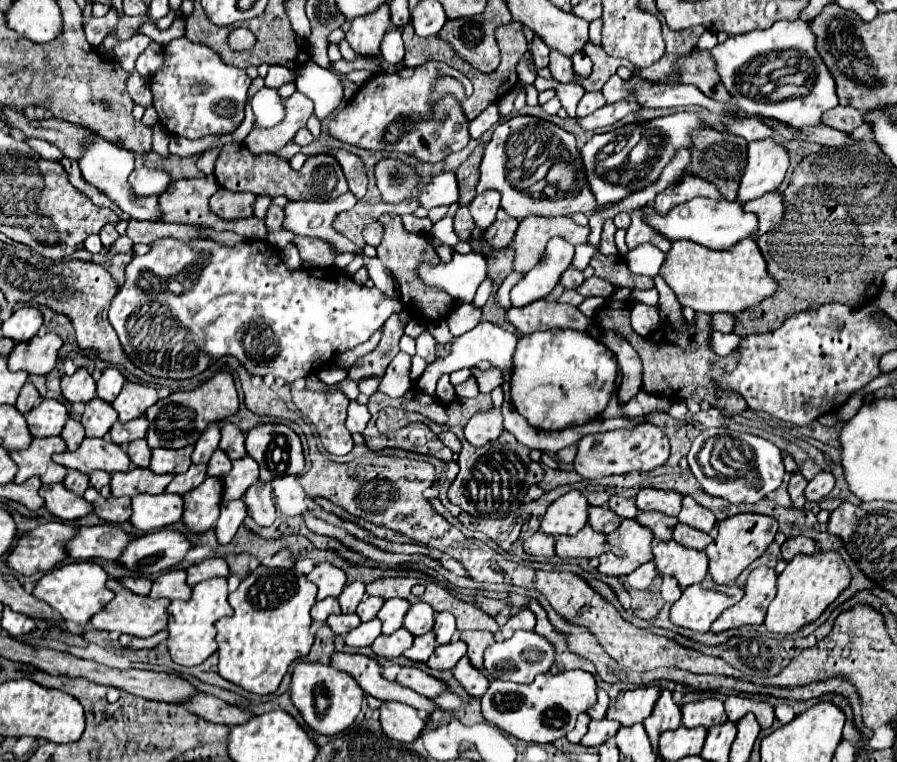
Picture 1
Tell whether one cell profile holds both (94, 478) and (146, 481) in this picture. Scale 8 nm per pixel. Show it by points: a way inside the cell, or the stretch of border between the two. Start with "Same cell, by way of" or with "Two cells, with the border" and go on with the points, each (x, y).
Two cells, with the border (111, 474), (110, 490), (112, 496)

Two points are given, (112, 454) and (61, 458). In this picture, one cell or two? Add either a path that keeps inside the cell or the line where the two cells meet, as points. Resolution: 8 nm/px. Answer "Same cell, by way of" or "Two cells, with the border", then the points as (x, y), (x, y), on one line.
Same cell, by way of (86, 458)

